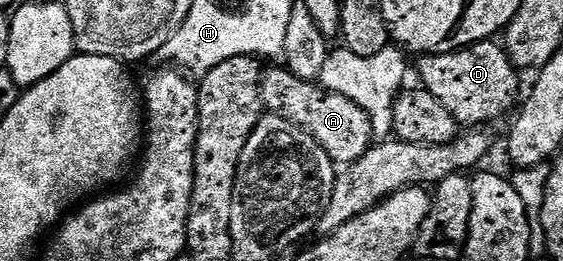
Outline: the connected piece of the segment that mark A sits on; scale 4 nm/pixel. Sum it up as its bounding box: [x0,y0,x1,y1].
[260,68,373,166]

